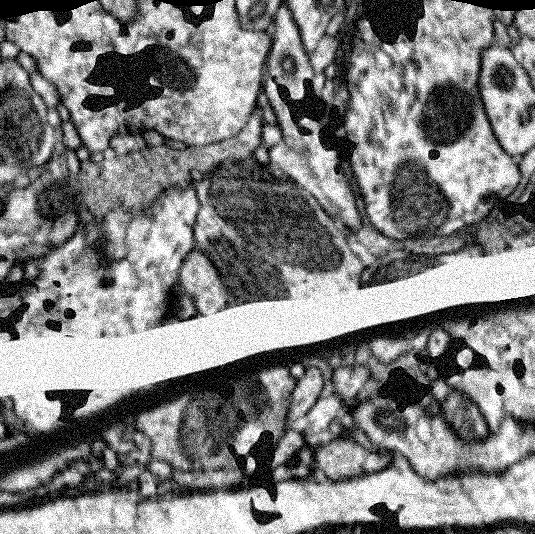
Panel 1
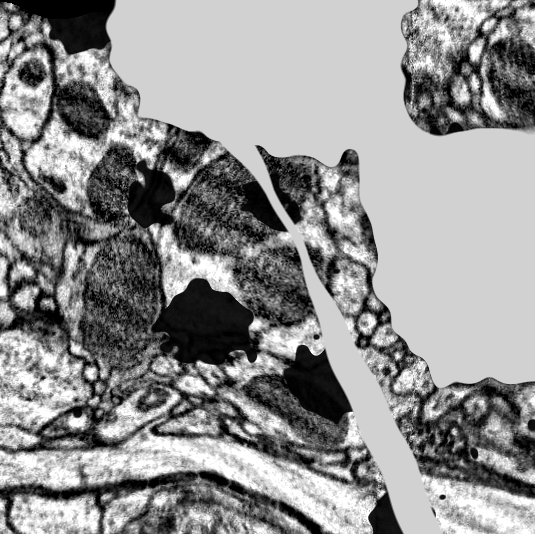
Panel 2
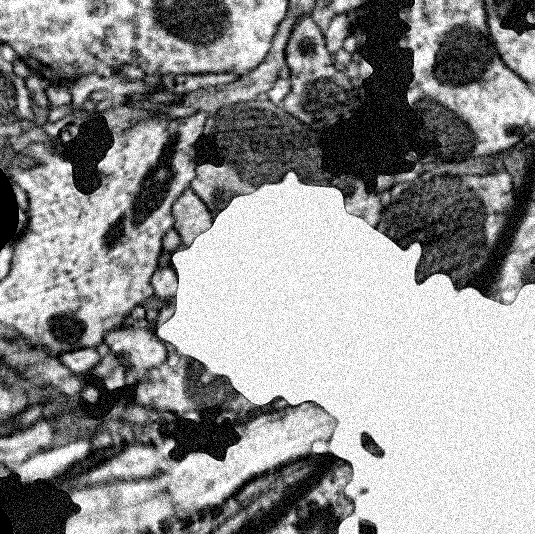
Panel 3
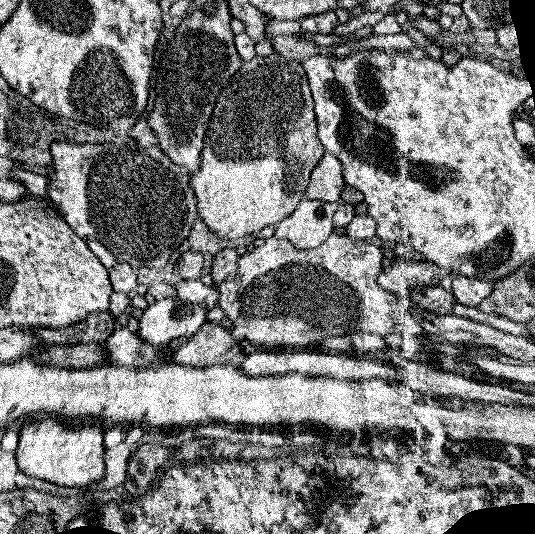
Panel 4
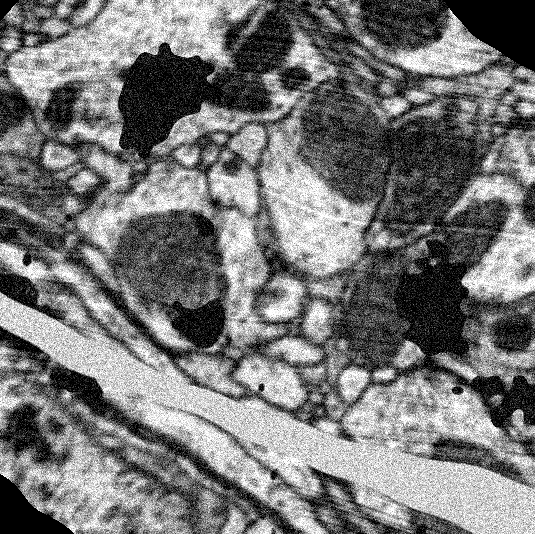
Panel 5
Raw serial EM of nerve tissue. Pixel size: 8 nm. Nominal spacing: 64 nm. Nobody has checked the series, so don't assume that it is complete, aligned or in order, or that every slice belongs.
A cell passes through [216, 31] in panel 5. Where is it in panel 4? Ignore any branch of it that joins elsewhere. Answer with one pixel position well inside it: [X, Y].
[439, 155]

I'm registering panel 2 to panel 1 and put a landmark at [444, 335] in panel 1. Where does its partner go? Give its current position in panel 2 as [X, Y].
[81, 375]

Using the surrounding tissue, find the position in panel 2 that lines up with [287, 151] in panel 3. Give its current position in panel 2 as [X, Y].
[226, 195]

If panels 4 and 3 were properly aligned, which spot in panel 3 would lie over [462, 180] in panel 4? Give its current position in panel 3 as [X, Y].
[85, 250]

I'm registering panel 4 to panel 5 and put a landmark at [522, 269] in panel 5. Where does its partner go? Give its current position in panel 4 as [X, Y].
[24, 55]

